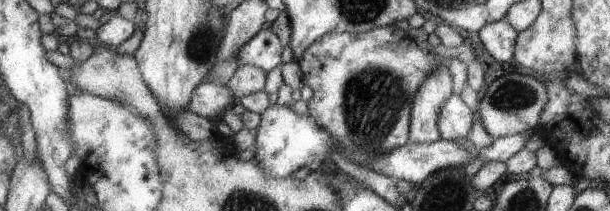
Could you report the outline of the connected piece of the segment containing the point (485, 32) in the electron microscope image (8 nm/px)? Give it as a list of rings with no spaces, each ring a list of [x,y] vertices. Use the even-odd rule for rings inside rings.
[[[506,18],[486,24],[478,33],[483,46],[495,60],[501,62],[515,60],[519,32]]]

